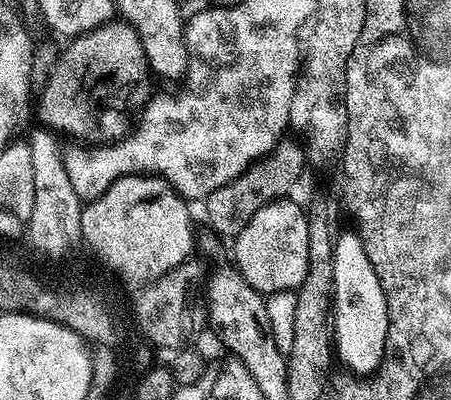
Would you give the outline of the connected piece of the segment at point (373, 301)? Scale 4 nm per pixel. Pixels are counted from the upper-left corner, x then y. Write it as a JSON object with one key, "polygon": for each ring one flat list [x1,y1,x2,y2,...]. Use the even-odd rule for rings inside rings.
{"polygon":[[349,230,342,236,340,233,334,239,333,266,331,344,336,359,341,359,357,375,354,377,365,378,380,368,381,359,385,356,385,339,389,329,387,298,356,231]]}

